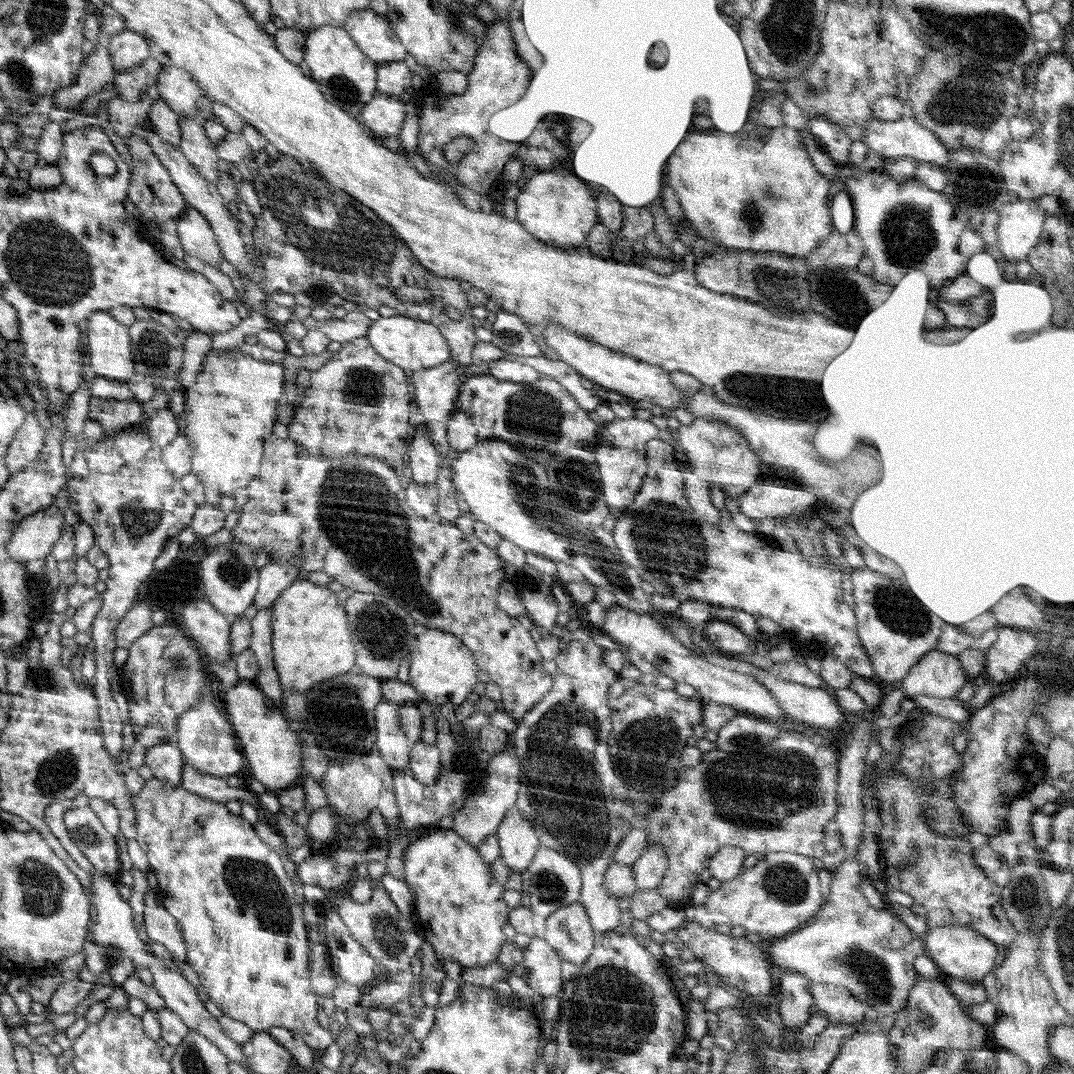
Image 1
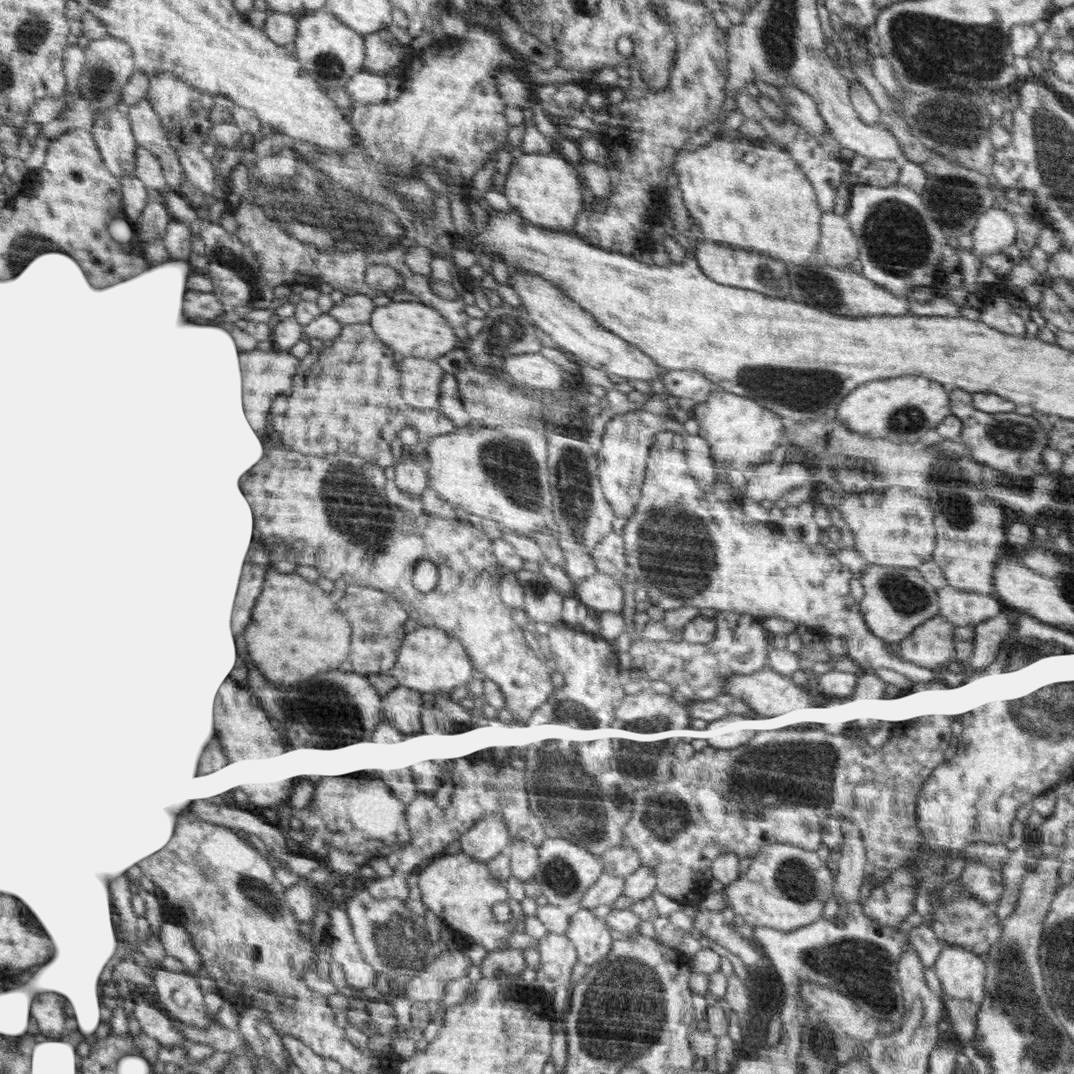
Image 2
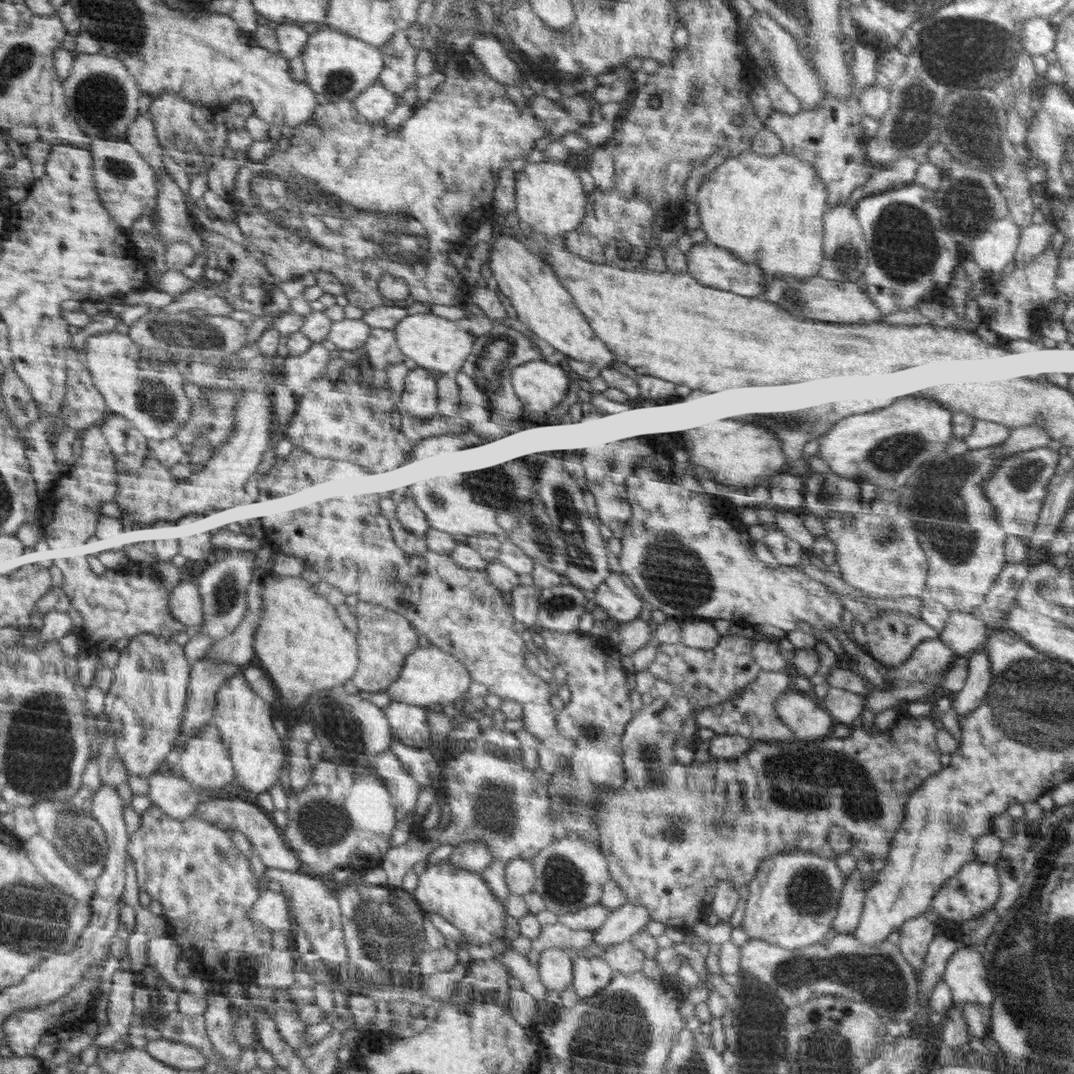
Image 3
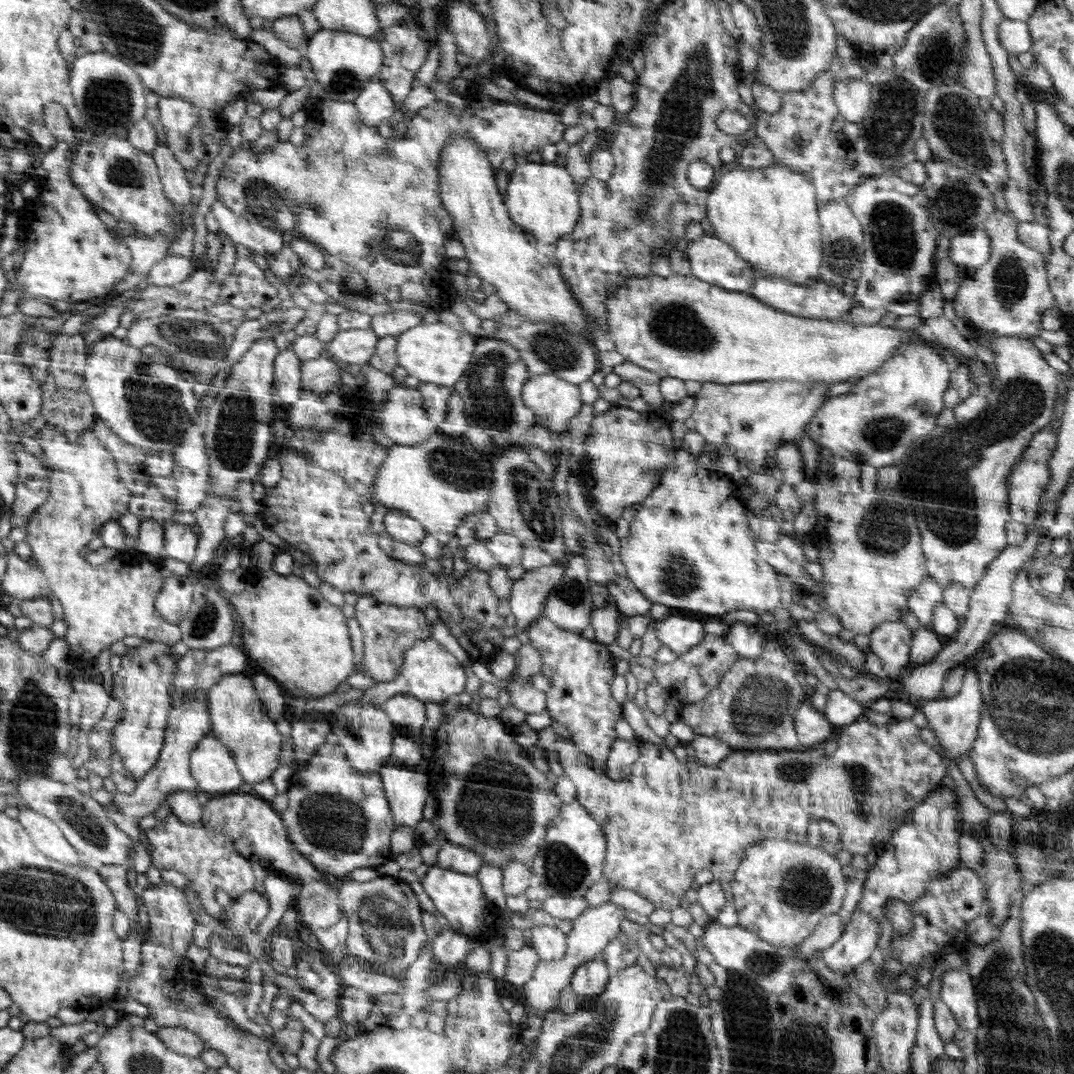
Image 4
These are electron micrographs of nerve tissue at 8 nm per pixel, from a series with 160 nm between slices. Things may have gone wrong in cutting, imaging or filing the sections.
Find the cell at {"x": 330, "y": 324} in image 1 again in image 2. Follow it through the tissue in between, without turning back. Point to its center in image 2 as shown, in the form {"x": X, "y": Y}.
{"x": 356, "y": 309}

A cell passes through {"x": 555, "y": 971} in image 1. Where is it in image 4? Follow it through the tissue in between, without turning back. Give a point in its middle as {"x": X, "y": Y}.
{"x": 549, "y": 942}

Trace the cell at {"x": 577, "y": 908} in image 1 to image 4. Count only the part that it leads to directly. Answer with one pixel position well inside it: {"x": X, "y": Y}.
{"x": 589, "y": 980}

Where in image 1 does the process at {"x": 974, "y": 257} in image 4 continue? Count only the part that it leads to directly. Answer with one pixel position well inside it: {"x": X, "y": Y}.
{"x": 1021, "y": 224}

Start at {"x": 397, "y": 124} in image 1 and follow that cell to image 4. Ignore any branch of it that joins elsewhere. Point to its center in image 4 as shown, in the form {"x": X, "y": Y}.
{"x": 375, "y": 105}

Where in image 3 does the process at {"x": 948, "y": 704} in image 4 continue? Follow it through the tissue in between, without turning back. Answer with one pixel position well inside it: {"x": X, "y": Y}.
{"x": 974, "y": 691}

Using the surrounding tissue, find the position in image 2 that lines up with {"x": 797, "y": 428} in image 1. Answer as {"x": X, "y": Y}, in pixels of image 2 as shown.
{"x": 806, "y": 415}

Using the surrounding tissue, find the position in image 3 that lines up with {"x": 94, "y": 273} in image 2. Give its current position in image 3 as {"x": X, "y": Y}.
{"x": 95, "y": 277}

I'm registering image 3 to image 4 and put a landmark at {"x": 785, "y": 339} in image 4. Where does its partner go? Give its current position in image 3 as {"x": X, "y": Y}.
{"x": 776, "y": 344}

